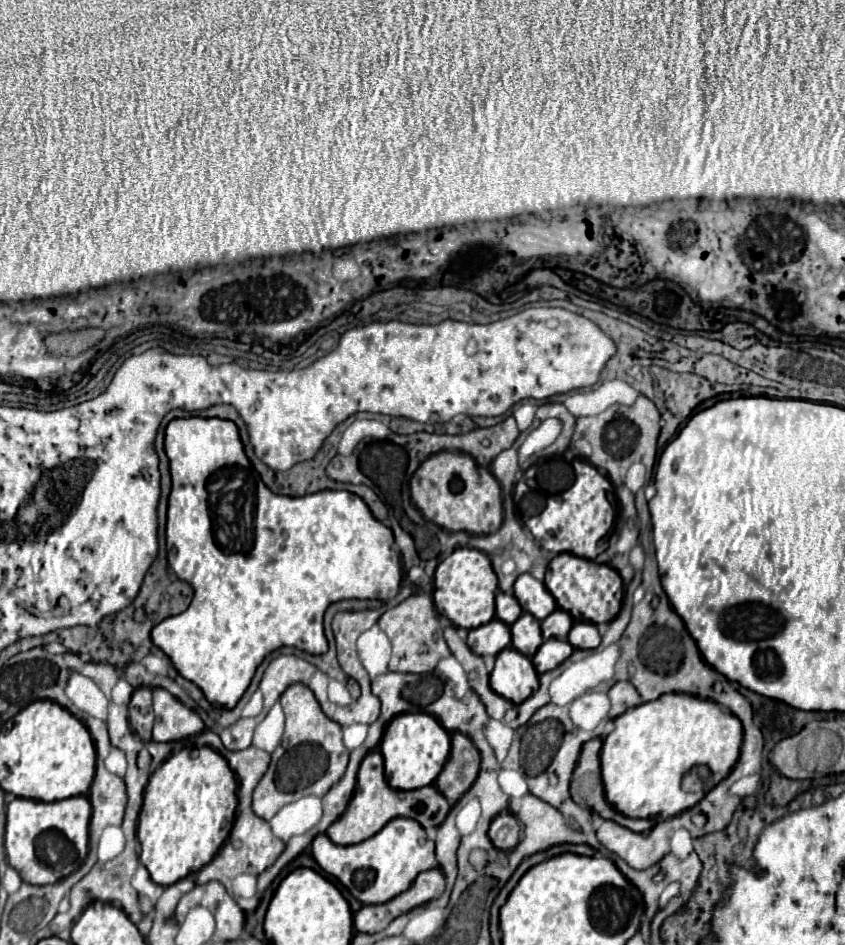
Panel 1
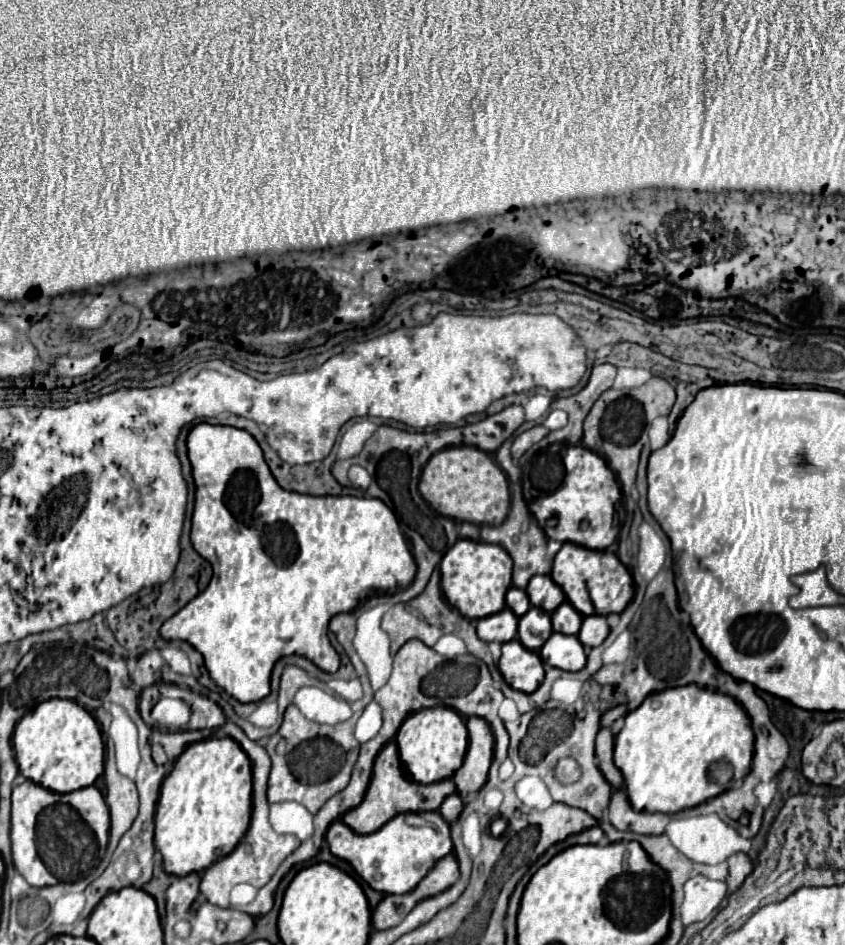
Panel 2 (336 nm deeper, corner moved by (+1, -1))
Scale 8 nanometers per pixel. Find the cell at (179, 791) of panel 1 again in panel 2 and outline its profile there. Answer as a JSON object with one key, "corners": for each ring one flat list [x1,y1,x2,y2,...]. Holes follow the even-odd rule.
{"corners":[[223,737,223,739,205,739,199,743,189,745,179,759,173,765,173,771,163,779,161,789,159,789,159,801,157,801,157,811,155,811,155,847,157,851,163,855,163,867,169,875,177,875,183,877,187,873,199,873,205,871,211,863,215,863,217,859,225,857,227,853,231,853,235,849,235,845,239,843,239,839,245,835,245,831,249,829,249,819,251,819,251,761,245,755,245,751,241,749,241,745,237,741,233,741,231,737]]}

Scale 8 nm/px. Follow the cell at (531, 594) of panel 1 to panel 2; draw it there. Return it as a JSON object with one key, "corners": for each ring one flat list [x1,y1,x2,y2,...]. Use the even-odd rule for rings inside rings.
{"corners":[[535,575,525,591,529,595,531,605,547,613,555,611,565,601,565,593,559,589,559,585,555,585,549,575]]}

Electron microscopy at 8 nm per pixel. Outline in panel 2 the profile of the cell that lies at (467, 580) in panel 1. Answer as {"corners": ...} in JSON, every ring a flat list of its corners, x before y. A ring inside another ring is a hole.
{"corners":[[459,539,441,561,443,595,467,619,483,619,505,609,505,593,511,587,511,557,501,545]]}

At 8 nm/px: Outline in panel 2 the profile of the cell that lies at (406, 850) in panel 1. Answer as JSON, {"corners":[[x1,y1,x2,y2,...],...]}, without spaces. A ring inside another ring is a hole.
{"corners":[[437,811,395,815,371,835,357,835,343,821,337,819,327,829,325,839,331,853,347,861,353,871,369,883,371,889,391,895,403,895,413,891,417,883,427,875,427,871,453,849,449,825]]}

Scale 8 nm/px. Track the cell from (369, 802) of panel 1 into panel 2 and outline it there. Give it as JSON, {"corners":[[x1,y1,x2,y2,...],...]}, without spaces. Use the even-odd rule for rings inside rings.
{"corners":[[389,741,375,759,373,777,371,777,371,783,369,783,369,789,367,789,363,801,355,809,351,809,343,815,343,823,359,835,369,835,369,833,375,833,379,827,383,827,391,817,395,817,399,813,437,811,441,807,441,803,445,801,445,797,449,797,451,793,455,793,453,779,437,781,435,785,419,785,419,783,409,781,401,769,397,743]]}

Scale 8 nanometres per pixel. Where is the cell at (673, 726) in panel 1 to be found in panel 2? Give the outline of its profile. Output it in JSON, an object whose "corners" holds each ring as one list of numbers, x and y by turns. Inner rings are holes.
{"corners":[[685,685,665,689,647,697,635,711,625,715,625,723,615,737,615,765,623,773,629,803,635,811,675,815,695,807,719,793,741,785,753,759,753,729,745,709,729,695]]}

